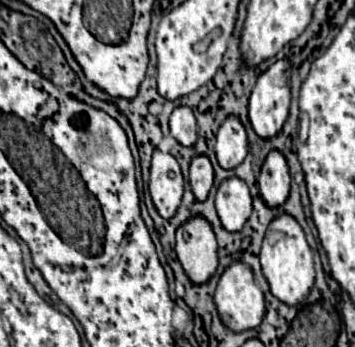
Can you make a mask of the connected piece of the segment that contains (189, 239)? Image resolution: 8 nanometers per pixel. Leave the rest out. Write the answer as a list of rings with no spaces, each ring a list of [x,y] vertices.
[[[201,216],[187,220],[177,230],[175,252],[185,274],[197,286],[207,284],[219,266],[215,234],[211,224]]]

